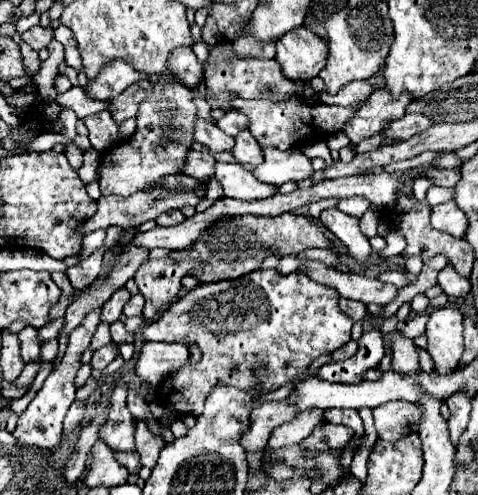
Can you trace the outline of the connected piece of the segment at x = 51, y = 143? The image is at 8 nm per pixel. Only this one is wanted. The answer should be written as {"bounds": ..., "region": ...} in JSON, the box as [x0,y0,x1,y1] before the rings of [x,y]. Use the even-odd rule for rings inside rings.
{"bounds":[25,132,66,153],"region":[[[44,132],[27,144],[25,148],[30,152],[41,153],[52,150],[56,144],[66,144],[64,136],[62,134]]]}

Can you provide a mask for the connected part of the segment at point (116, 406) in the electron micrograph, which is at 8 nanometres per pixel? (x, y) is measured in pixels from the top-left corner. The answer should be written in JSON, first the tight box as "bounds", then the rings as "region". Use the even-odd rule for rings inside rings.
{"bounds":[99,378,135,452],"region":[[[117,378],[117,386],[111,392],[109,402],[109,416],[105,418],[105,428],[101,428],[99,440],[109,444],[113,450],[121,452],[133,452],[135,450],[135,420],[131,412],[127,410],[127,382],[123,378]]]}

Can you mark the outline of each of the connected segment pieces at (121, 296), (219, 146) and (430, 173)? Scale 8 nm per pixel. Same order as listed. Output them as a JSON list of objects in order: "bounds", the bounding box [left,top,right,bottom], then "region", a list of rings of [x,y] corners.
[{"bounds":[101,288,131,322],"region":[[[119,288],[117,292],[113,292],[113,296],[105,302],[105,306],[103,306],[103,312],[101,312],[101,320],[103,322],[117,322],[119,320],[119,316],[121,316],[121,312],[123,312],[123,306],[125,306],[125,302],[131,298],[131,294],[129,294],[129,290],[127,288]]]},{"bounds":[195,120,233,152],"region":[[[197,120],[197,130],[195,130],[195,140],[203,146],[207,146],[211,152],[231,152],[233,150],[233,138],[221,132],[217,126]]]},{"bounds":[409,164,461,186],"region":[[[425,164],[409,170],[409,176],[415,178],[429,178],[435,186],[455,186],[461,178],[461,168],[441,168],[439,164]]]}]

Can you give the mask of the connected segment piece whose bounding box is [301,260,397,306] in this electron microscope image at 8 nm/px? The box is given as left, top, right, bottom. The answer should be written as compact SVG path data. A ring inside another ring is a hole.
M307 260L301 266L301 270L307 272L315 282L335 288L343 298L359 300L363 304L375 302L375 304L385 306L397 296L397 286L393 286L393 284L383 284L377 278L367 278L361 274L339 272L339 270L329 268L321 262Z

